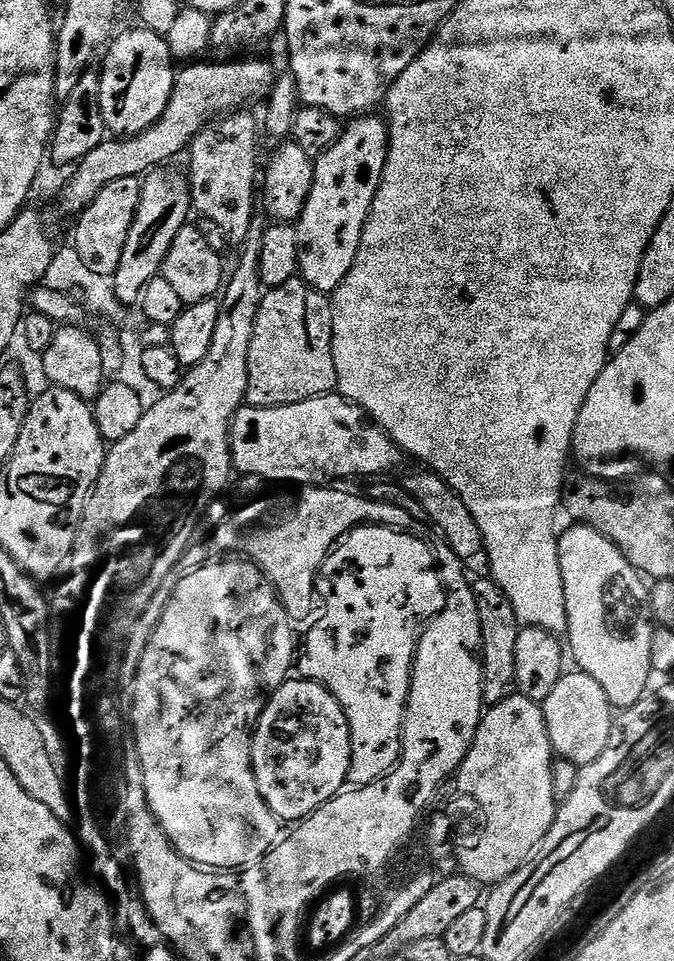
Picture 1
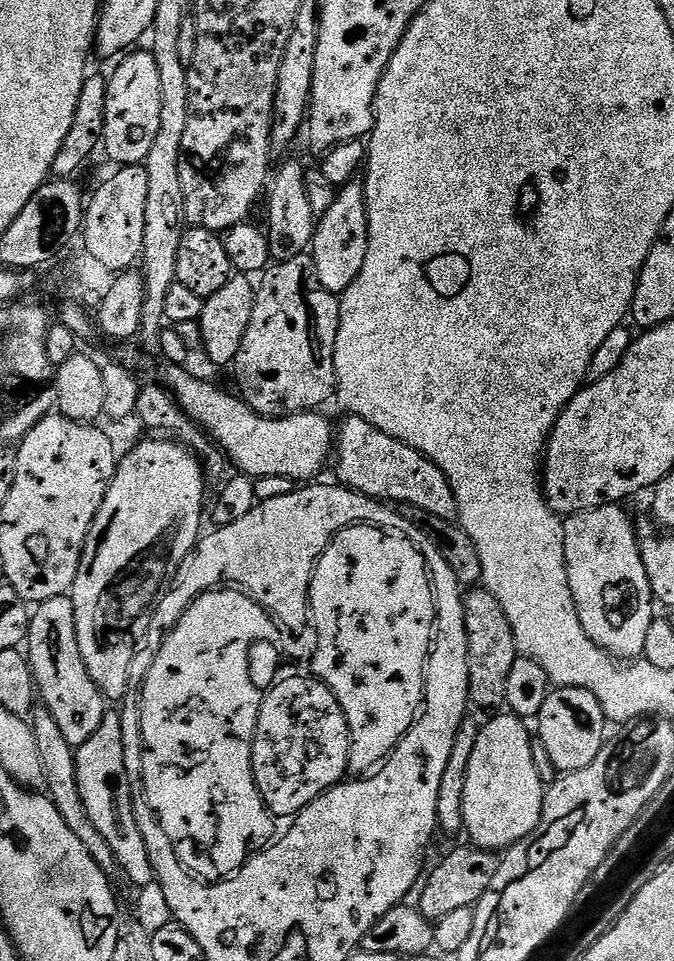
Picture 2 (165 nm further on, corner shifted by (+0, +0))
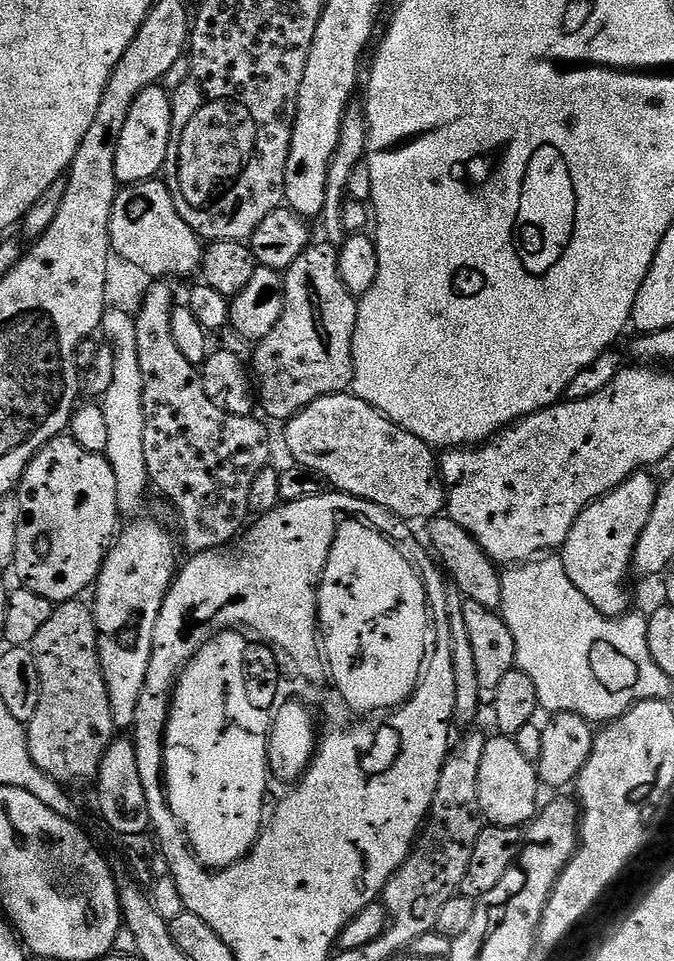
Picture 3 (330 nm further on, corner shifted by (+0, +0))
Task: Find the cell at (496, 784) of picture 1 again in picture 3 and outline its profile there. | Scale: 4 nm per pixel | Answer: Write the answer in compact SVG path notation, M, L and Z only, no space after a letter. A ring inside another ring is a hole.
M499 734L485 739L482 750L482 770L478 770L478 802L481 817L497 828L523 829L537 815L536 795L542 785L535 763L527 760L515 739Z

